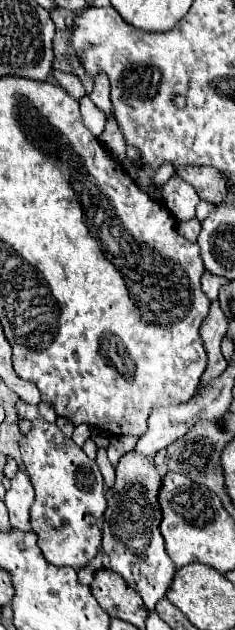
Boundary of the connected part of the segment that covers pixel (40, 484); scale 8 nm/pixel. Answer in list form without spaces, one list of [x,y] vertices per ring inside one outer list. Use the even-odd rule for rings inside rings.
[[[39,419],[31,421],[31,429],[19,441],[23,465],[35,487],[35,503],[31,507],[31,527],[37,533],[37,545],[45,559],[57,567],[83,567],[101,547],[101,529],[97,521],[107,507],[103,493],[103,477],[93,459],[81,447],[65,437],[55,423]]]

